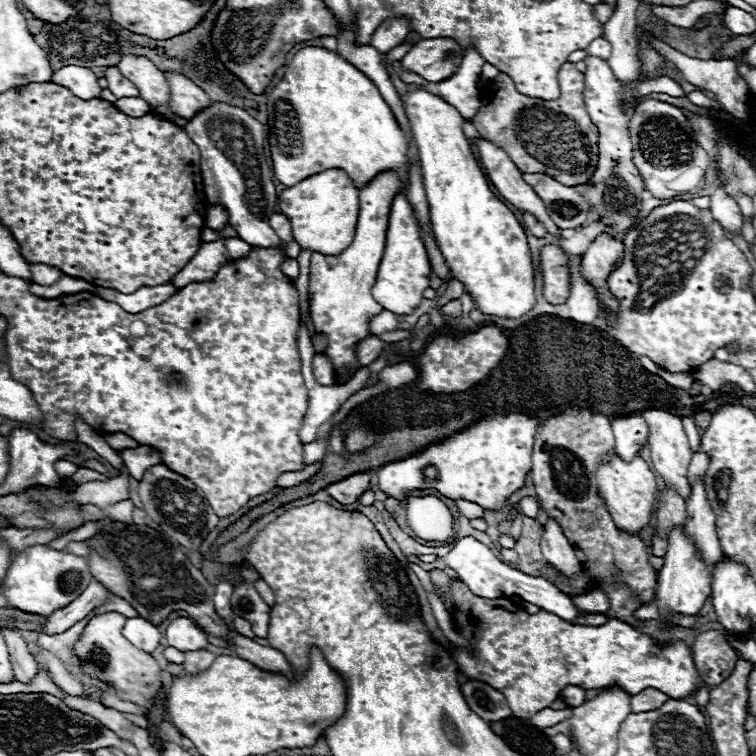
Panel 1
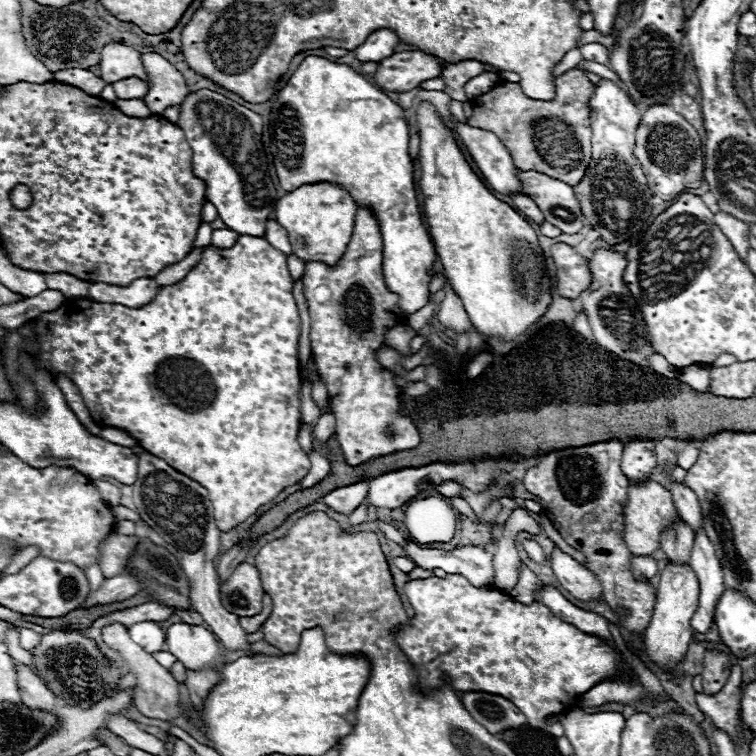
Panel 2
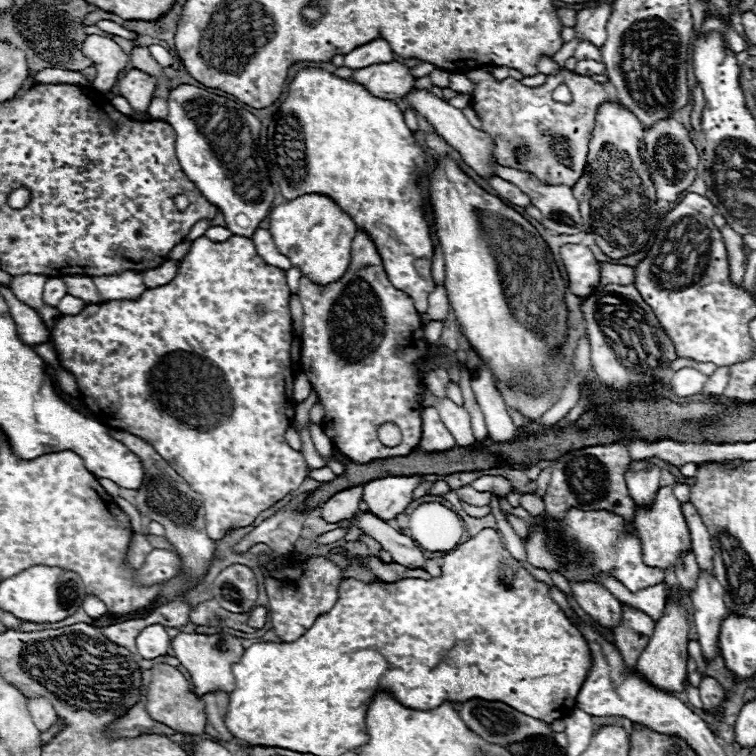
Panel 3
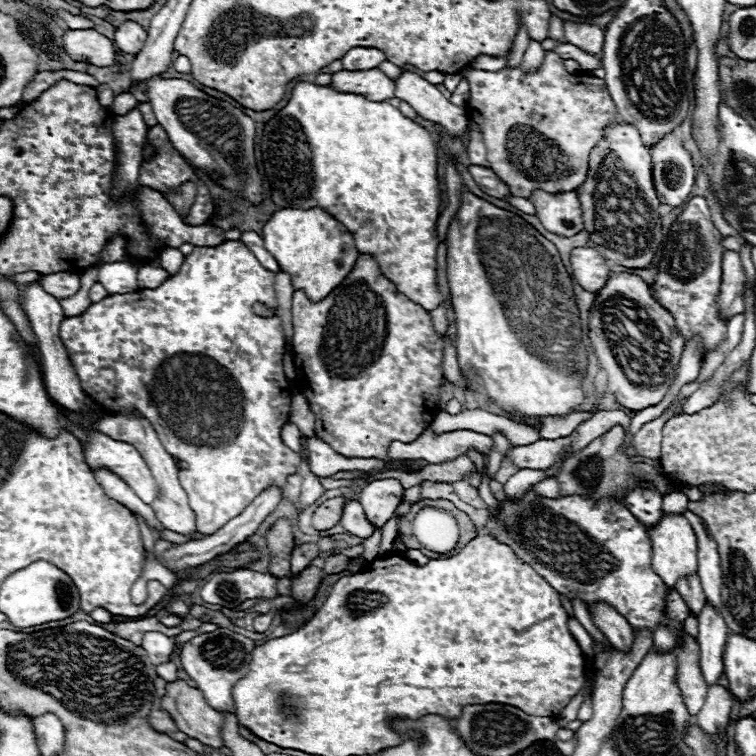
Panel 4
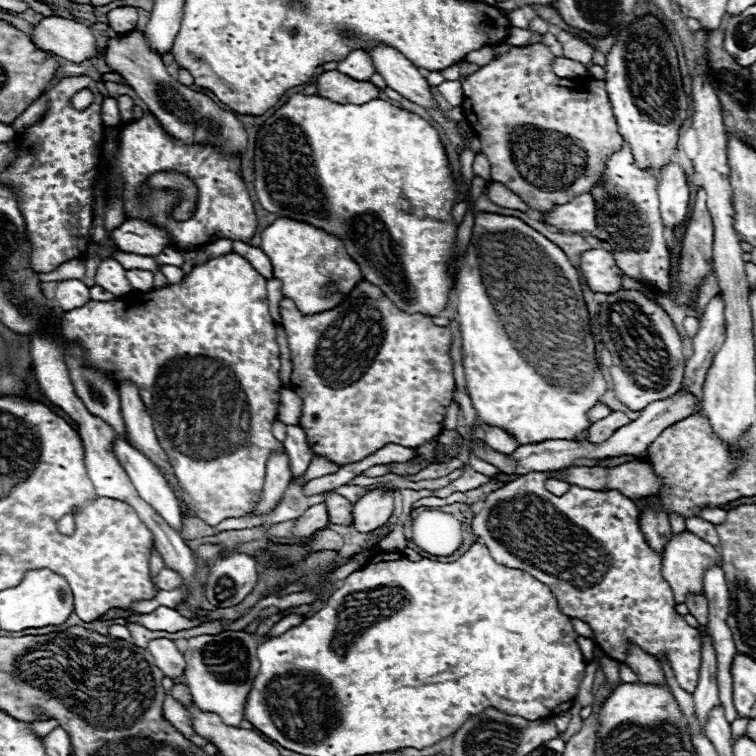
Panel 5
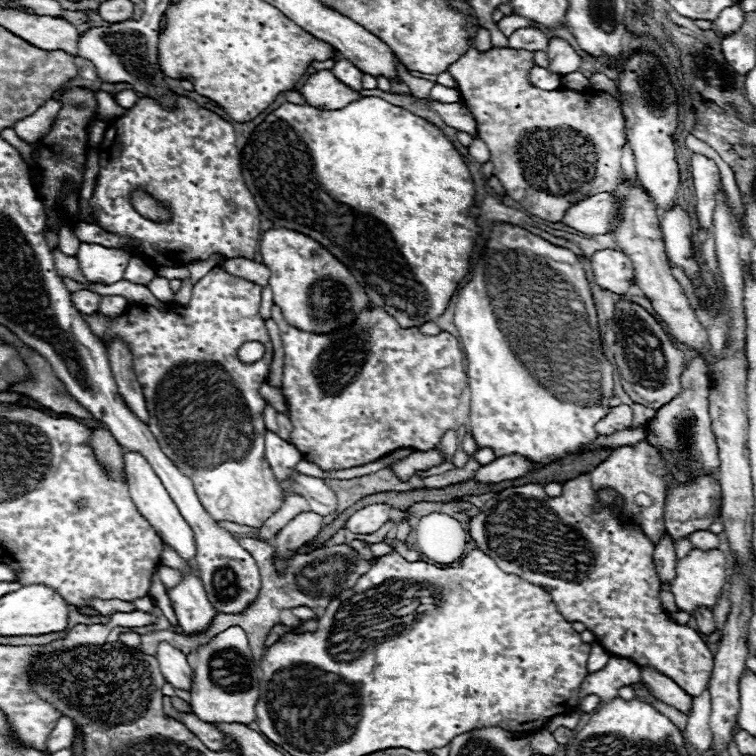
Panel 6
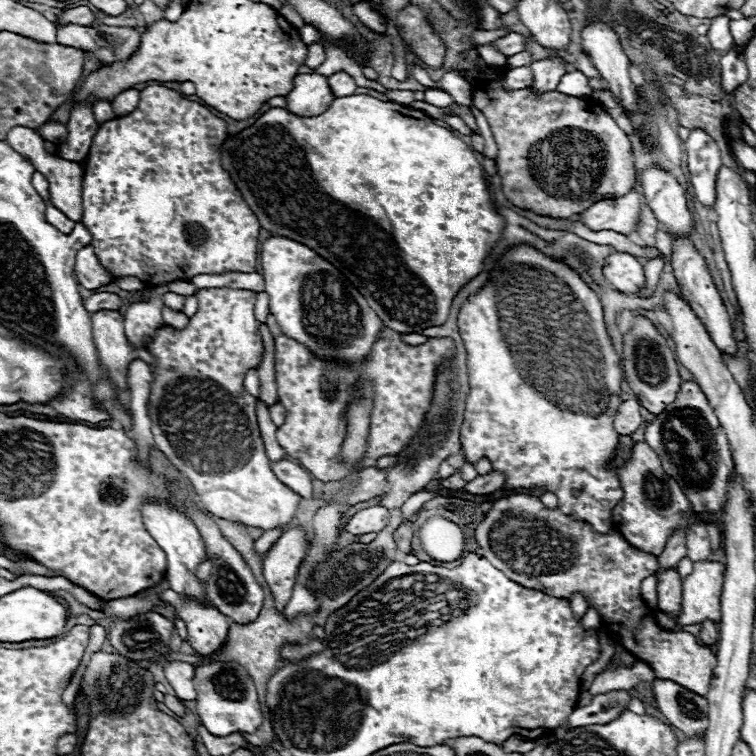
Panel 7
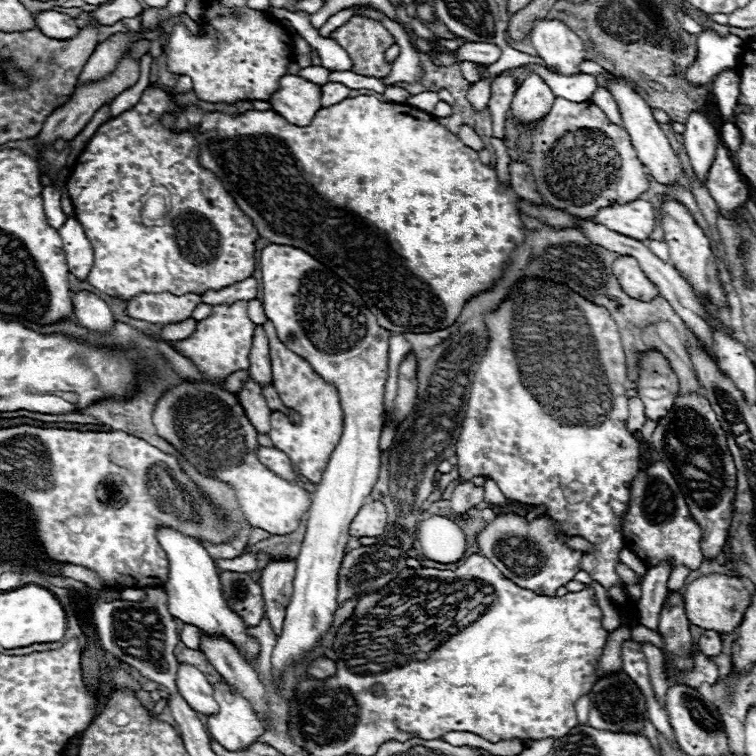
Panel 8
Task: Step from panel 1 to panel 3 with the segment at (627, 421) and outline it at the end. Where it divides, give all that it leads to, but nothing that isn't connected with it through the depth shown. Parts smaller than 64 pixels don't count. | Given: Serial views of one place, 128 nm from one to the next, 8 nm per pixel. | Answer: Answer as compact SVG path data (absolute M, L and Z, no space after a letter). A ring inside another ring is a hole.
M636 460L630 464L630 472L626 474L626 484L630 490L630 498L634 498L636 506L646 508L654 504L654 498L660 490L658 480L660 480L658 466L646 460Z

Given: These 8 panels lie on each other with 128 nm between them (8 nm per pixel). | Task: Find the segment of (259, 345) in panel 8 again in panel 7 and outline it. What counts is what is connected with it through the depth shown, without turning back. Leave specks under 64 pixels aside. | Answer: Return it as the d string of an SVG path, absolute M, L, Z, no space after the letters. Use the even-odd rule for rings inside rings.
M260 324L260 334L262 334L262 342L264 342L264 354L262 354L262 362L258 364L256 372L260 378L260 398L270 406L278 400L276 370L274 370L274 338L266 324Z

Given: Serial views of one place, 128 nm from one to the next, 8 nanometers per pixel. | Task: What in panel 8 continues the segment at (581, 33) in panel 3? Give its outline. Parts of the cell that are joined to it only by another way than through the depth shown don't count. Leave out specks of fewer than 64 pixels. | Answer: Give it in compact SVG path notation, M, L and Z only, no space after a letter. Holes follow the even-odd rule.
M530 72L522 86L516 90L508 116L520 124L536 124L548 114L554 98L556 96L552 94L550 86L538 74Z

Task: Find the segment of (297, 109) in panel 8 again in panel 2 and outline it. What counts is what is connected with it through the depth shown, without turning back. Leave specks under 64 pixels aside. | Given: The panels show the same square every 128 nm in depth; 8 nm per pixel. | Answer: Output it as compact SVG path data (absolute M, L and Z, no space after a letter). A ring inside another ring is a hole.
M420 50L400 52L384 58L378 70L372 74L372 82L386 92L408 92L420 86L424 80L436 78L442 72L436 56Z

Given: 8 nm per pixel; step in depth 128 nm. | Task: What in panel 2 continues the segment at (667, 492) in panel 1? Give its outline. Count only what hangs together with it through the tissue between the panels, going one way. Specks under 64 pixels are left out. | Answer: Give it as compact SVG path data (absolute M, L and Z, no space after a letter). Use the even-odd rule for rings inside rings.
M682 518L676 528L670 528L662 534L662 550L674 564L690 564L692 544L694 532Z

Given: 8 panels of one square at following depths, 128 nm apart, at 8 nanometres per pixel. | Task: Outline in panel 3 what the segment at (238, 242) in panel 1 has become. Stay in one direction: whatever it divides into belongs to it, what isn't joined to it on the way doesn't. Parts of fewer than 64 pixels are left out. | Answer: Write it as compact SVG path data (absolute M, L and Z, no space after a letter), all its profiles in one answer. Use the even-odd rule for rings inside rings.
M210 226L210 228L204 232L204 236L206 236L208 240L212 240L212 242L224 242L224 240L228 240L232 234L230 234L230 230L226 230L224 226Z

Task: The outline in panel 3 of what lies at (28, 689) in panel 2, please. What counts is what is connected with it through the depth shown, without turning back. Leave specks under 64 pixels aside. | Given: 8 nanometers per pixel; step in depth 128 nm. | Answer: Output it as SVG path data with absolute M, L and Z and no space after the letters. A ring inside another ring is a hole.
M34 698L28 700L28 710L30 716L34 720L34 724L38 726L38 730L50 730L50 726L54 726L56 722L56 712L52 708L52 704L46 698Z

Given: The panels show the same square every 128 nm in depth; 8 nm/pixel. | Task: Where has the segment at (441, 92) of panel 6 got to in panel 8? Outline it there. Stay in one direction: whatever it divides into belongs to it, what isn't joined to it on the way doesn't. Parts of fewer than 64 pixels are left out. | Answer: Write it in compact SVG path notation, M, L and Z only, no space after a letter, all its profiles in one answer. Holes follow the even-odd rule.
M420 92L420 94L410 96L410 98L406 100L408 106L414 106L414 108L418 108L418 110L426 110L428 114L434 110L434 106L436 106L438 102L440 102L440 98L438 98L436 92Z

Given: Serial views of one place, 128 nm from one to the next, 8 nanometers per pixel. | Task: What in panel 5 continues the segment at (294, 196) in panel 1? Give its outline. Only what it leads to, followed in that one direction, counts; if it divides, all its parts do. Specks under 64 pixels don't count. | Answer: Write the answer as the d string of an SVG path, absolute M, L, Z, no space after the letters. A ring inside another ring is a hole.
M276 218L262 230L262 250L274 266L274 278L282 282L282 296L290 298L300 314L320 314L338 306L362 280L358 264L346 254L344 244L306 222Z

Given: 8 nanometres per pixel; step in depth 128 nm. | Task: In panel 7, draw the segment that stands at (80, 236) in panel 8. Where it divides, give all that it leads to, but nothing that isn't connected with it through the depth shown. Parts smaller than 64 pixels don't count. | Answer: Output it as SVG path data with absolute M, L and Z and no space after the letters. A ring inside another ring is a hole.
M90 244L78 250L76 264L74 264L74 276L88 290L94 290L94 288L110 284L110 276L100 266L98 256L96 256L96 252L94 252L94 248Z

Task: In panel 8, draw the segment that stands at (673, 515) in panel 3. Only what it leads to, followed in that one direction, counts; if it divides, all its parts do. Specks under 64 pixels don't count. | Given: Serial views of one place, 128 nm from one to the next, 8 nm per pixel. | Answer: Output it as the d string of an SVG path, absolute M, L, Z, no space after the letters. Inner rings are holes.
M710 574L710 576L702 576L694 580L688 586L684 594L684 602L686 602L686 616L690 624L696 624L704 630L714 630L718 634L732 634L740 626L746 610L752 604L752 592L744 586L740 578L732 578L726 574L722 576Z

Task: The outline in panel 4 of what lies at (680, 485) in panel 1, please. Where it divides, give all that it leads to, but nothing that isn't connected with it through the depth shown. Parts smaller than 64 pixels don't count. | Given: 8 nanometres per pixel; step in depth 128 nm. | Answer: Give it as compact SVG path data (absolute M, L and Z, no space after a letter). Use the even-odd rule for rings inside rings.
M686 510L683 516L690 522L690 526L696 532L698 538L698 576L706 594L706 600L720 610L722 600L720 600L720 586L722 586L722 570L720 570L720 556L716 550L716 542L708 536L706 526L702 518Z

